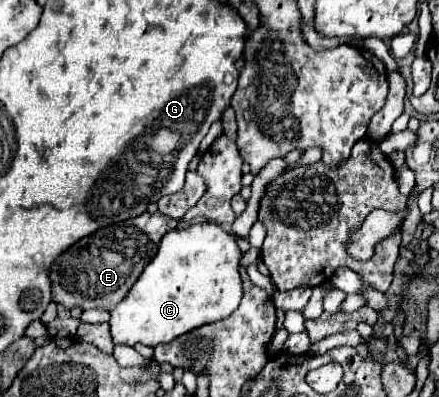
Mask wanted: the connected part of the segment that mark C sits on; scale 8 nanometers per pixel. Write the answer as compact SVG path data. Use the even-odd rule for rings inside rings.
M216 222L192 224L188 228L170 230L162 238L158 254L146 266L146 272L142 272L142 278L138 278L128 296L116 308L112 308L110 332L114 342L128 346L134 346L136 342L156 346L160 342L170 342L202 324L228 318L238 308L238 302L242 302L242 278L238 272L240 260L242 250L238 246L238 236L224 230Z

